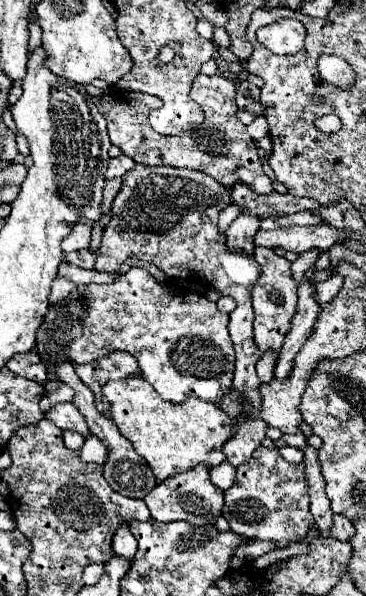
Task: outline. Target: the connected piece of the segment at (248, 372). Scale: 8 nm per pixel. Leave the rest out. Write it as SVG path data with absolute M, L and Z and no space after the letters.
M135 164L123 176L123 186L113 200L111 222L103 230L95 270L115 272L129 254L135 254L139 260L155 264L169 278L201 282L203 286L211 286L221 294L231 296L237 302L237 308L229 314L229 332L237 356L231 388L235 388L251 408L261 408L261 392L257 390L261 380L255 372L261 352L253 342L251 308L251 288L257 282L259 268L251 256L229 252L225 248L225 236L219 234L217 228L219 212L225 206L229 206L229 190L203 172Z

